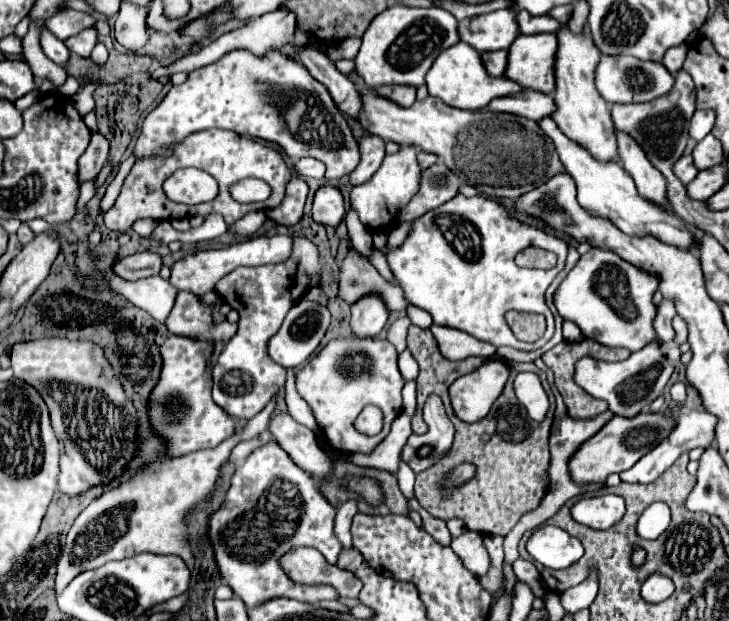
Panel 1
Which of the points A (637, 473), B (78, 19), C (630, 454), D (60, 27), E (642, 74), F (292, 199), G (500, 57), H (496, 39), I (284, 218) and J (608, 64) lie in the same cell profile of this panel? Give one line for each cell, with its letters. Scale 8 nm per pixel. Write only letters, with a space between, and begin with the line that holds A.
A
B D
C
E J
F I
G
H

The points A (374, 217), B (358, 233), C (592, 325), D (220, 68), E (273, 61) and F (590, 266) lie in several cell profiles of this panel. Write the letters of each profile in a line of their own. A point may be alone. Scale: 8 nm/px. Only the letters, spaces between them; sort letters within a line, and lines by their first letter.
A
B
C F
D E

